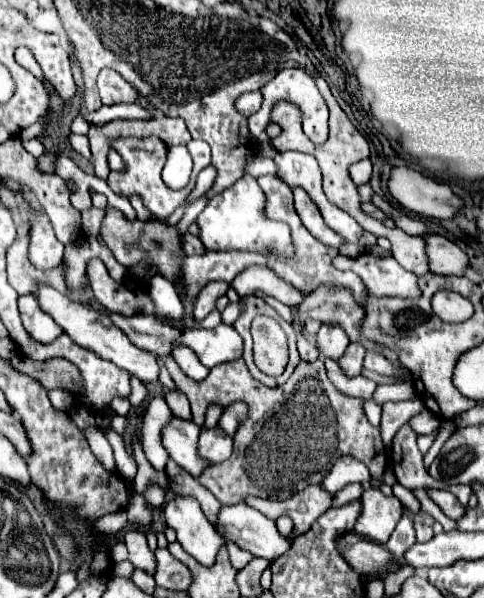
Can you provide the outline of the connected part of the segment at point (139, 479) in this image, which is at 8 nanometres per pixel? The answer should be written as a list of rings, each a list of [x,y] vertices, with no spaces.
[[[136,443],[134,445],[134,459],[138,463],[138,473],[134,477],[134,485],[136,485],[136,493],[138,495],[144,495],[146,487],[156,483],[160,485],[162,489],[168,489],[168,477],[166,477],[166,471],[158,471],[150,465],[150,461],[144,457],[144,451],[142,447]]]

